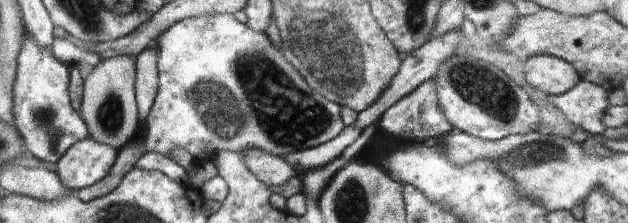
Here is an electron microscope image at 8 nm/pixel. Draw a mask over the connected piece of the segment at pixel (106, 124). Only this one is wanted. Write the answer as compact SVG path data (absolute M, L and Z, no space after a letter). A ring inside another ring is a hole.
M123 56L97 63L98 66L85 82L86 102L80 110L89 124L92 138L113 146L119 152L138 135L140 124L135 97L135 60Z

